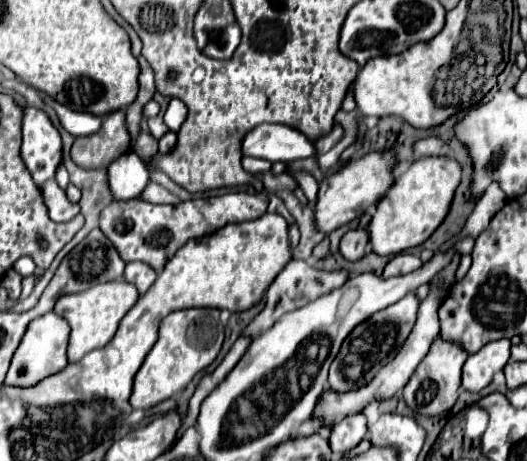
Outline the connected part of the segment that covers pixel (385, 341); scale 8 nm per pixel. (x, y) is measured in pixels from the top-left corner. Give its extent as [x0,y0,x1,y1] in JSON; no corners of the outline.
[329,293,419,393]

